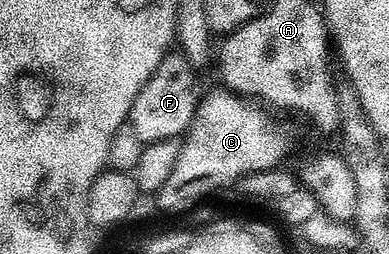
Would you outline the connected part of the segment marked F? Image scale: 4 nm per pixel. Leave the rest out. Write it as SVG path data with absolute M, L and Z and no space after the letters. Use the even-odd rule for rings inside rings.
M169 55L164 62L156 68L156 74L142 87L140 94L134 99L132 112L130 114L130 128L135 133L141 146L147 147L156 145L159 141L176 141L187 134L192 125L192 120L196 118L196 107L198 96L196 97L196 81L192 78L194 69L183 56Z

